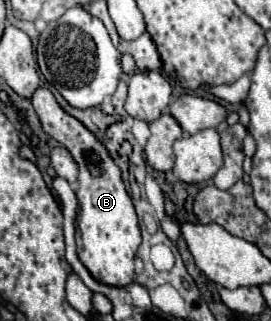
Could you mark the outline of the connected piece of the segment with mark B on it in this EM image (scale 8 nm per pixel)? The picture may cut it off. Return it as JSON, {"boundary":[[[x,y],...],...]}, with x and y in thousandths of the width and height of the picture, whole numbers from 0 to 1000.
{"boundary":[[[137,274],[114,324],[159,405],[232,449],[292,517],[292,654],[284,654],[284,791],[336,860],[402,891],[469,891],[491,879],[491,810],[520,760],[520,717],[483,611],[461,592],[446,523],[417,505],[387,449],[284,368],[255,361],[173,274]]]}

